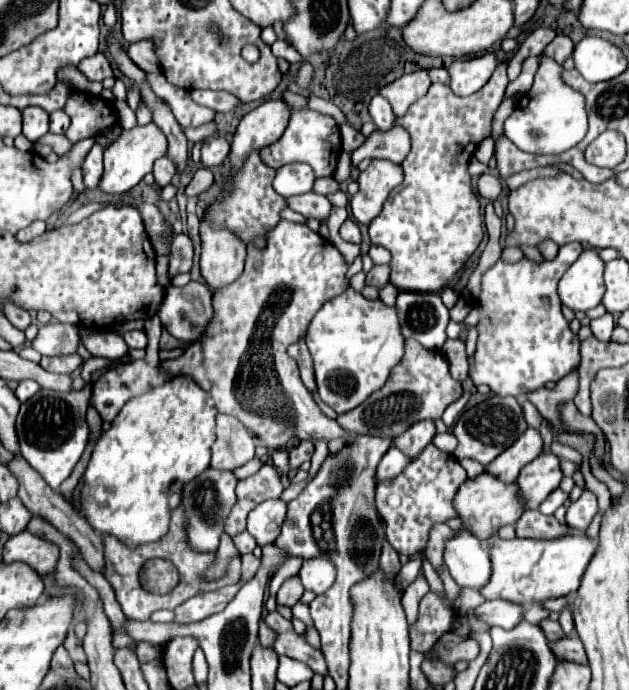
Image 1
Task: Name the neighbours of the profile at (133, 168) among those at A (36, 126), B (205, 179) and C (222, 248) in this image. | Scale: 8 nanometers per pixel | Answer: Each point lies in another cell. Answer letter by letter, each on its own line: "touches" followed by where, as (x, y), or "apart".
A: apart
B: apart
C: apart

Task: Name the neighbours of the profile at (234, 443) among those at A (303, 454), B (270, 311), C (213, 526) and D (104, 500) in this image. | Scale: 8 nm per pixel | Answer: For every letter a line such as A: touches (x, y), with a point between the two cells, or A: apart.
A: apart
B: touches (243, 426)
C: touches (221, 468)
D: touches (214, 439)

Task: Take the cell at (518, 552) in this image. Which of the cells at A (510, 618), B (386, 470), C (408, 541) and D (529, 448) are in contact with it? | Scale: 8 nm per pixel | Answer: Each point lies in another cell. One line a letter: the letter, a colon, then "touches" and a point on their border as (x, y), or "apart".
A: touches (506, 600)
B: apart
C: apart
D: apart

